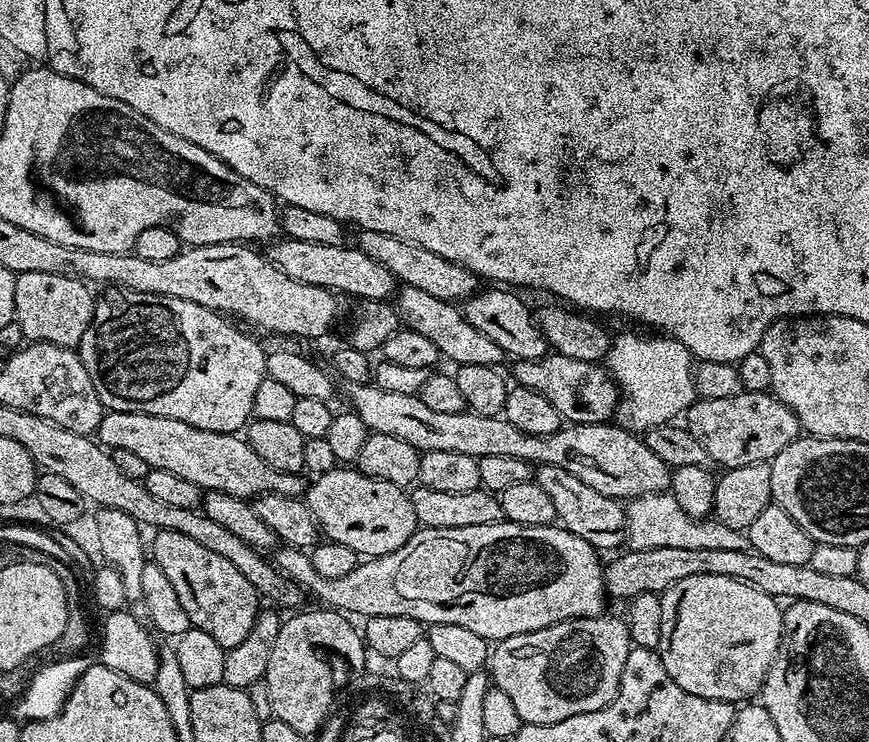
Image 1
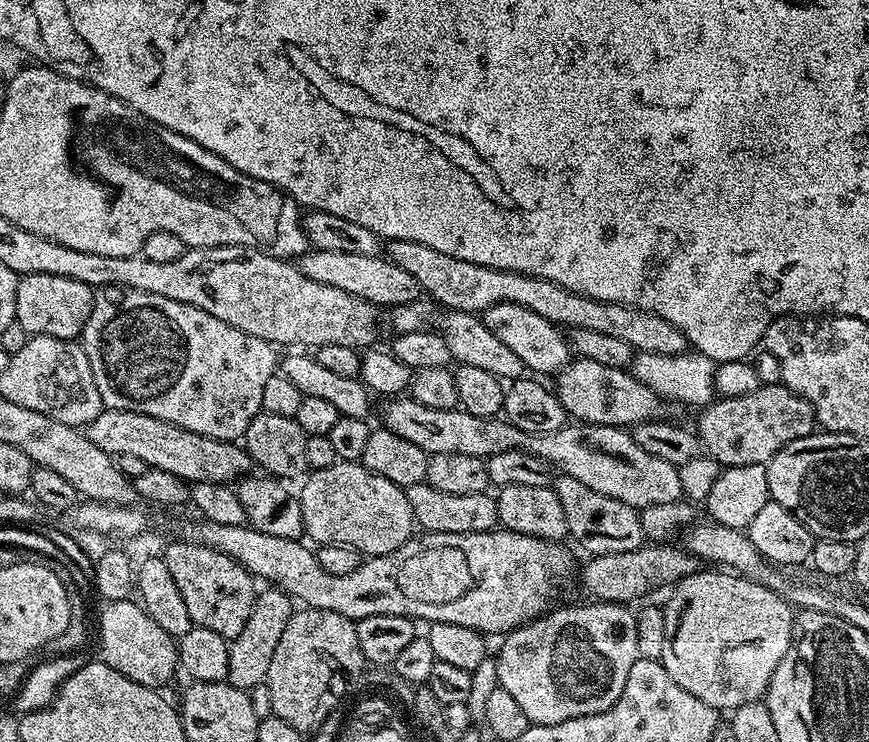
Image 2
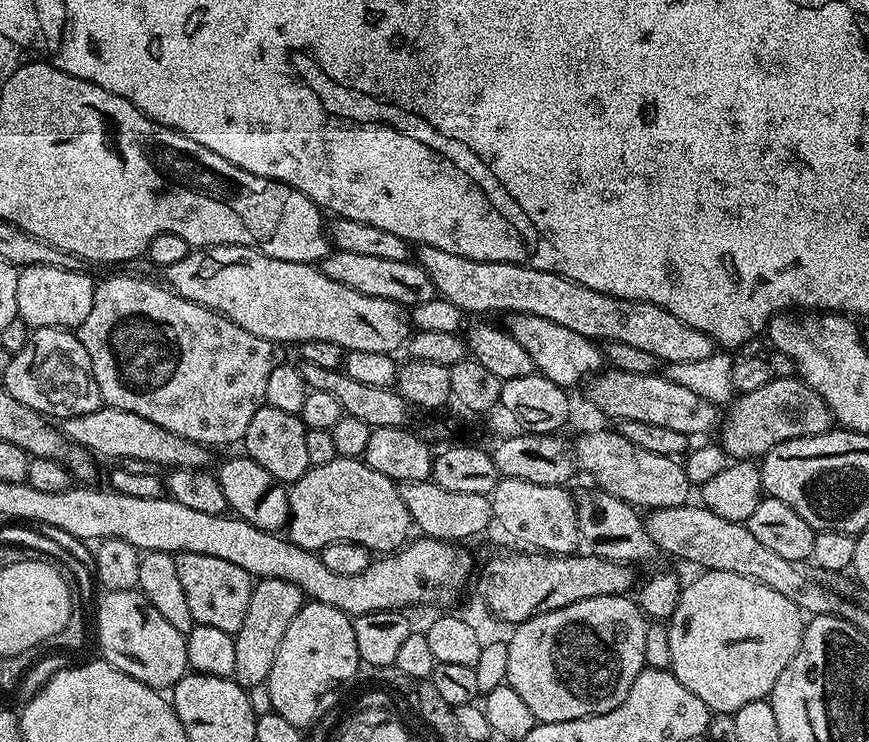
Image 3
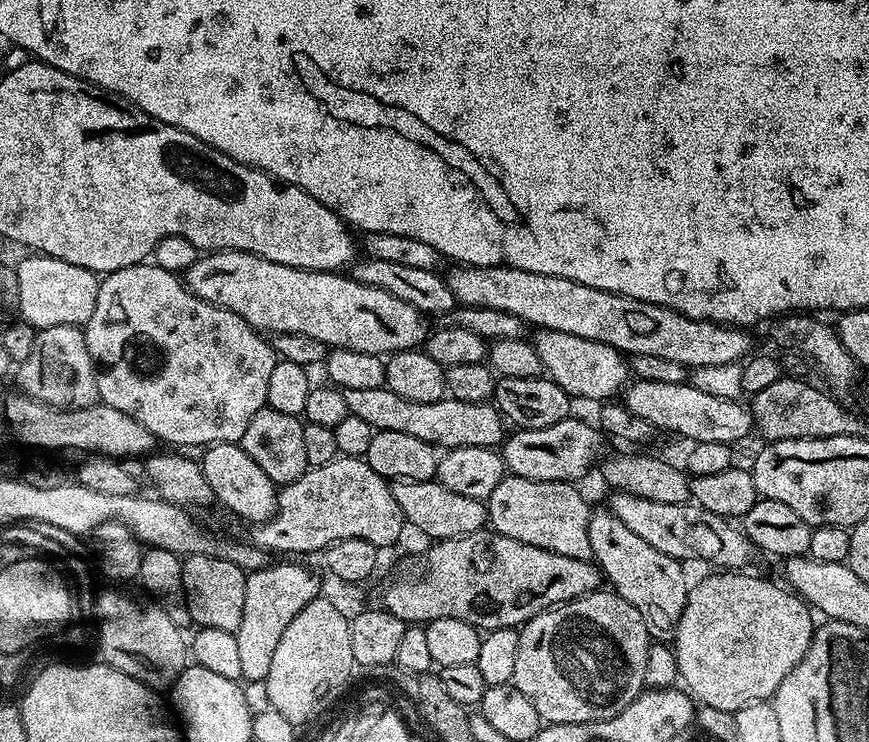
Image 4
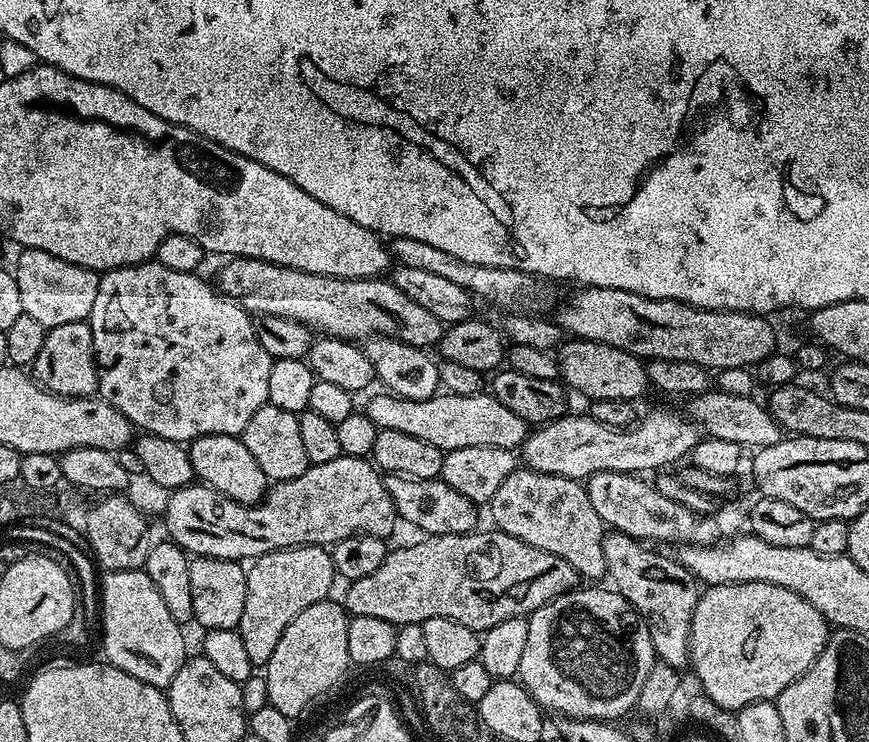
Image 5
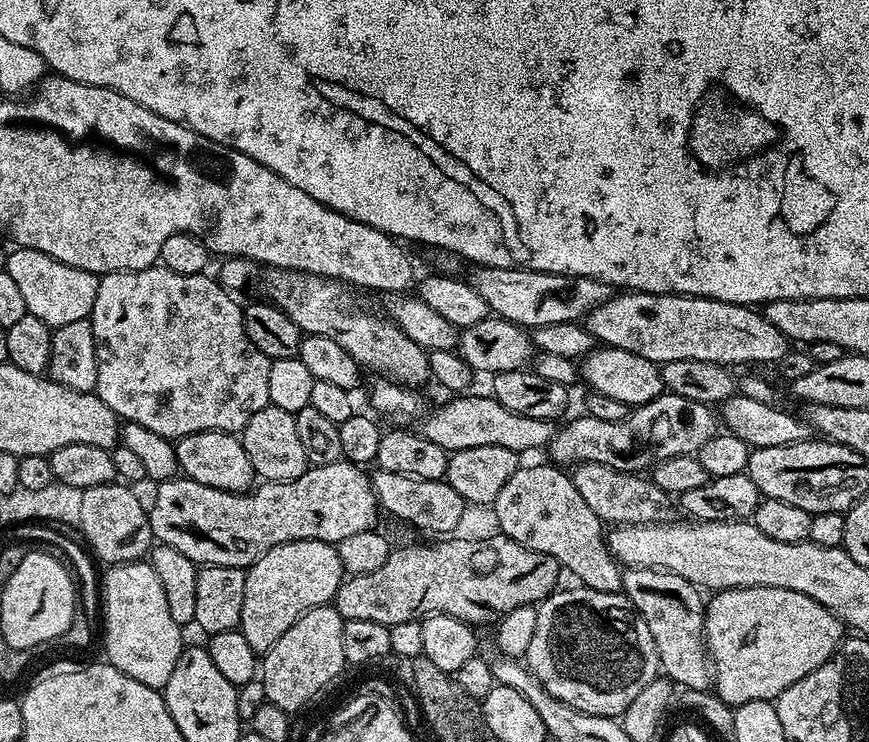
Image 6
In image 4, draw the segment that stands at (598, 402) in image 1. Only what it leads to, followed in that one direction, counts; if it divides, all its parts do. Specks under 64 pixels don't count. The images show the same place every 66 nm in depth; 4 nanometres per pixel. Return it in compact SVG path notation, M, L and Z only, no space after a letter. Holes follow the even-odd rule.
M633 379L623 389L622 403L632 415L646 418L652 427L663 432L673 432L676 436L685 436L688 442L722 442L736 446L739 440L753 435L752 410L747 403L740 400L714 398L714 394L705 394L695 388L691 382L646 382Z

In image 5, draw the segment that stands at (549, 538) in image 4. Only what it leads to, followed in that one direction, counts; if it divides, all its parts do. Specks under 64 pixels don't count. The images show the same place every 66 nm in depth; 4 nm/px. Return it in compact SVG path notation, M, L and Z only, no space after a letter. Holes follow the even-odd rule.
M517 466L498 486L498 494L490 502L492 520L499 531L510 534L510 538L518 538L538 550L550 550L550 554L558 554L558 558L566 558L570 566L574 566L577 577L588 582L600 582L607 577L606 554L602 554L602 542L606 526L598 518L594 506L590 503L587 487L579 480L571 480L558 474L542 474L527 466Z

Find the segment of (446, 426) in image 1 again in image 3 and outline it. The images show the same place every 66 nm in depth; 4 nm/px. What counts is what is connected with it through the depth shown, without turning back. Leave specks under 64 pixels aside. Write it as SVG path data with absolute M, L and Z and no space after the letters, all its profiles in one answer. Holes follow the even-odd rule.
M619 431L584 432L574 440L574 464L577 469L589 472L596 479L595 487L601 492L609 492L614 498L632 505L637 510L673 508L689 503L690 485L686 470L679 459L662 454L650 454L626 442Z

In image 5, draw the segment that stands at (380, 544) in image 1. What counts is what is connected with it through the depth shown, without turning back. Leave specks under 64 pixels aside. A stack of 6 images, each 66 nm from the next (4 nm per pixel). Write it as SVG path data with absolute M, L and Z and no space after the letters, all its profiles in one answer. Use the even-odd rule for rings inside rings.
M341 454L338 458L334 458L334 462L313 464L305 472L298 474L298 478L290 478L289 480L281 480L273 483L268 491L265 492L264 499L259 504L239 504L230 498L226 498L221 492L216 492L212 488L209 488L207 484L201 484L199 482L187 484L185 488L173 488L167 493L167 496L168 501L164 504L164 528L168 531L165 532L167 539L171 540L173 544L179 544L185 552L191 554L193 557L217 556L223 560L251 562L257 556L277 552L283 548L297 548L298 546L306 546L307 544L331 546L347 536L383 536L388 538L391 537L390 534L395 530L396 524L398 525L396 507L384 485L384 476L381 475L371 459L362 456L346 456Z

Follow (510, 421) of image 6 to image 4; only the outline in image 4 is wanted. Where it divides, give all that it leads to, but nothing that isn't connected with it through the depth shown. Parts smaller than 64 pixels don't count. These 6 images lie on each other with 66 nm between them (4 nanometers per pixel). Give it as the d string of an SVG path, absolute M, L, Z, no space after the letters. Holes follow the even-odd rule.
M386 386L374 390L346 388L343 389L343 394L349 413L370 422L375 431L398 430L402 434L414 434L414 438L422 438L422 442L430 442L444 450L462 446L496 448L506 436L506 421L501 416L500 409L492 402L475 404L451 398L438 402L410 402L406 398L398 398L398 394L394 394Z

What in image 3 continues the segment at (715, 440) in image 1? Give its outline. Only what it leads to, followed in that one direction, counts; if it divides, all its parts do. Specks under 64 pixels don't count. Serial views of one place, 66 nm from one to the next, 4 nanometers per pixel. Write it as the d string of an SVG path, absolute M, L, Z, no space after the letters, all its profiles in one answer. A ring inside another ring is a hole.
M777 376L766 386L758 386L758 390L739 393L727 405L726 411L718 428L718 443L724 453L736 462L763 458L782 442L817 436L829 431L834 424L832 412L820 395L809 384L792 376Z

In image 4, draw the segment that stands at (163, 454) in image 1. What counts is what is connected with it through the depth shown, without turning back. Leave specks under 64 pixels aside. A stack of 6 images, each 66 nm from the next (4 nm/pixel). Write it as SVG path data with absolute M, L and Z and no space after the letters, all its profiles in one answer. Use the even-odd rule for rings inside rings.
M15 394L4 404L4 416L12 427L12 432L24 444L36 448L32 450L48 450L44 448L69 448L79 454L95 454L97 456L147 457L157 447L156 437L142 426L130 414L122 414L122 410L114 410L114 406L106 403L86 406L78 410L52 408L49 404L38 402L32 396Z

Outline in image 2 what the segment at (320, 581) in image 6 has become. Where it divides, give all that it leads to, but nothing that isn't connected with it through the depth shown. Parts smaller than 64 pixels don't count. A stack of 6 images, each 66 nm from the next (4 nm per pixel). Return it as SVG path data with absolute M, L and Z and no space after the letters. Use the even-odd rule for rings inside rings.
M268 586L257 591L256 601L250 610L250 618L246 618L246 626L242 626L242 634L238 634L238 638L231 640L228 646L230 670L227 683L233 684L236 688L250 690L267 681L270 662L274 659L274 649L278 647L278 641L282 639L286 622L290 622L293 611L293 597L283 588Z

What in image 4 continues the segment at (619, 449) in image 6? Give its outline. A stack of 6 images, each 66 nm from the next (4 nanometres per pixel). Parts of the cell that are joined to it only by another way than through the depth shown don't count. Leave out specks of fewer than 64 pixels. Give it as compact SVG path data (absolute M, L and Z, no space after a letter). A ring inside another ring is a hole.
M569 418L542 430L521 428L513 433L503 441L502 455L505 469L514 476L534 478L538 482L580 482L592 463L601 459L602 433L599 427L591 428L584 420Z

